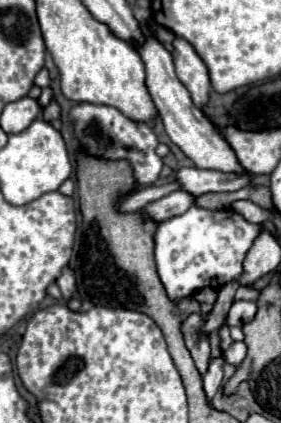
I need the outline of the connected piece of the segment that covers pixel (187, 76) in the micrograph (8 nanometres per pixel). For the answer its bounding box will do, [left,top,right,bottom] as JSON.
[173,37,209,107]

